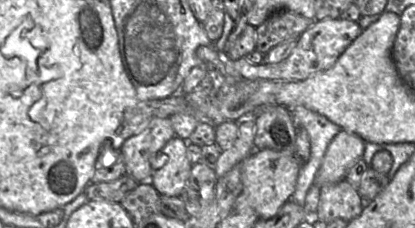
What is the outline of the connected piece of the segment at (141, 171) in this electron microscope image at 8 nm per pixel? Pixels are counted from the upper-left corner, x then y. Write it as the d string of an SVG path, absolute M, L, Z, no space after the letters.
M169 117L152 118L140 132L127 138L120 148L125 174L139 184L151 183L153 156L174 136Z

